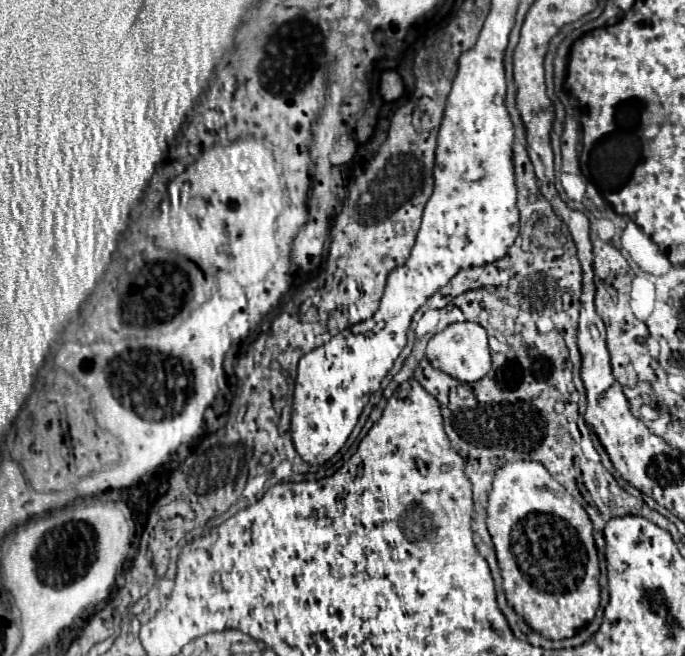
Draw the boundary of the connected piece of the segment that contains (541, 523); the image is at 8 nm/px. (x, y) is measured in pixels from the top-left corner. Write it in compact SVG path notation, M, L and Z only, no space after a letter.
M517 460L497 468L487 502L487 530L497 552L507 602L535 632L551 640L563 640L593 620L599 606L599 562L591 520L543 464Z

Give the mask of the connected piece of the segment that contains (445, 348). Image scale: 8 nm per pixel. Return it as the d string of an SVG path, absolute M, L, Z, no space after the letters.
M473 322L451 324L443 332L435 334L427 344L425 356L433 367L438 367L441 372L457 380L481 380L491 368L487 332L479 324L473 324Z

